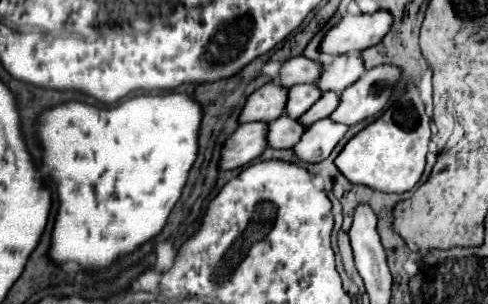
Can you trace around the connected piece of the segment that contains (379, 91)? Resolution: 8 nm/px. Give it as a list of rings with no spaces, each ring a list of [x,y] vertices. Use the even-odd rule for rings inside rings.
[[[376,65],[368,69],[356,83],[340,93],[340,105],[330,117],[334,121],[354,125],[378,115],[392,97],[392,87],[400,79],[396,65]]]

